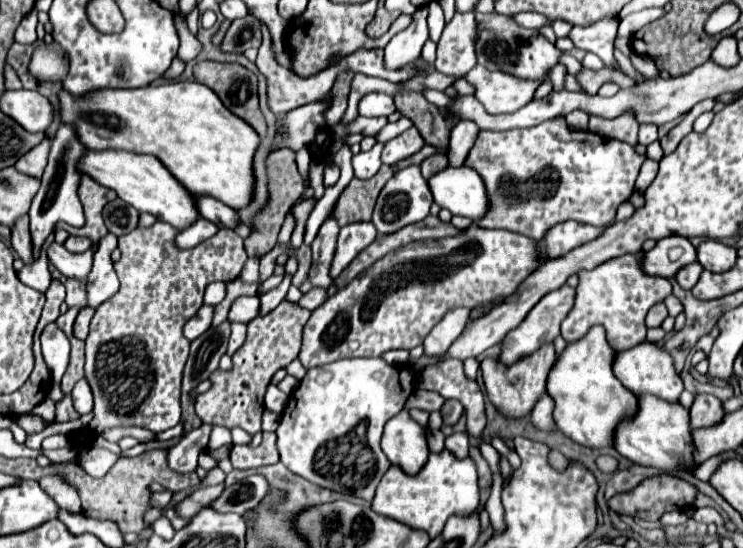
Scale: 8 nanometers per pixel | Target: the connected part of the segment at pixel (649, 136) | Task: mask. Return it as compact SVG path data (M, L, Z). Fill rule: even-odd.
M641 124L639 126L639 144L651 144L657 140L657 126L655 124Z

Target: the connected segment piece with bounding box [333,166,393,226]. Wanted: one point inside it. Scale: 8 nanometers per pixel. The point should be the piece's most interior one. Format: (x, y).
(356, 203)

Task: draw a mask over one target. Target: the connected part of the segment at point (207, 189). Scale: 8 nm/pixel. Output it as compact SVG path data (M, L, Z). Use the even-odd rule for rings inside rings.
M169 82L131 90L101 90L75 100L61 92L61 120L73 124L89 150L123 148L157 156L171 174L195 196L213 196L241 210L253 202L253 156L259 134L231 114L211 88L199 82Z

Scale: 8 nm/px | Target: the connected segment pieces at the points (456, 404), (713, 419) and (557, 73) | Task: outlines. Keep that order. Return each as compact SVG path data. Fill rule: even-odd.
M445 400L441 414L443 414L445 424L455 424L459 420L459 416L463 414L463 406L459 400Z
M699 394L695 396L695 402L691 406L691 426L693 428L709 428L719 424L719 420L725 416L721 400L717 400L711 394Z
M557 64L557 66L551 70L549 78L551 78L551 82L553 82L553 88L555 88L555 90L563 90L565 76L567 76L567 68L565 68L563 64Z

